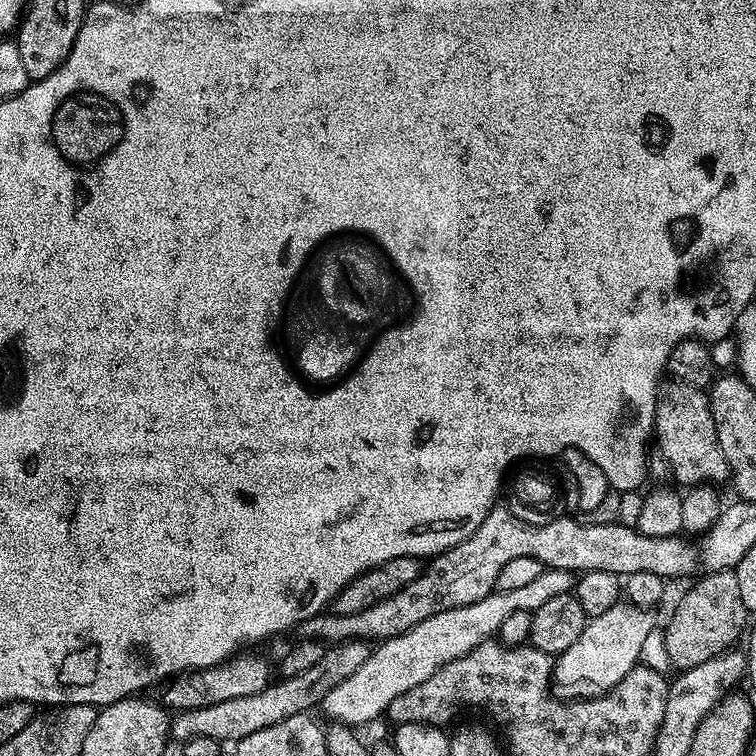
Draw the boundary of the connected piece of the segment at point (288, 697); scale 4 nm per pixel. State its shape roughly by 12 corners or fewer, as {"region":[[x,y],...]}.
{"region":[[373,645],[325,647],[258,694],[179,713],[171,739],[235,742],[311,713]]}

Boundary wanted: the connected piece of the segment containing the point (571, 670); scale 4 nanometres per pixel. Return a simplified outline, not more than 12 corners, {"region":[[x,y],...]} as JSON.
{"region":[[621,602],[554,660],[565,702],[604,696],[658,620]]}

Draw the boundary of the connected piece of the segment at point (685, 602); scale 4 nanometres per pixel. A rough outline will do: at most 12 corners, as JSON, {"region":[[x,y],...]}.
{"region":[[735,571],[710,572],[663,625],[676,670],[729,651],[750,620]]}

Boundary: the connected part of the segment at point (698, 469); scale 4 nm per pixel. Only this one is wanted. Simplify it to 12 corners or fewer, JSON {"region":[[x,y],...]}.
{"region":[[708,392],[656,393],[654,444],[683,486],[717,486],[728,463]]}

